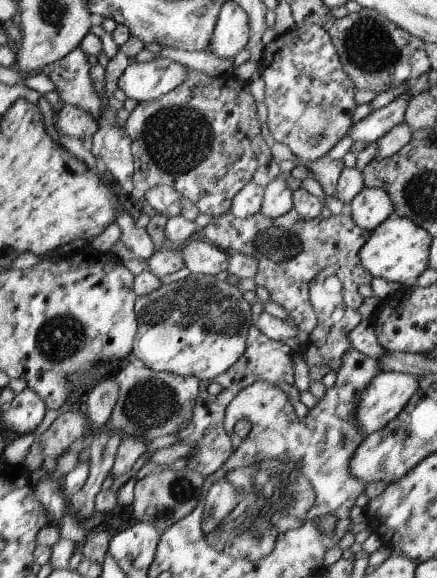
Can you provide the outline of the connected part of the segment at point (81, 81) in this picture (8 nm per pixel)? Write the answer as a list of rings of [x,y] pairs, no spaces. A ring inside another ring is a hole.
[[[77,46],[63,59],[48,63],[39,72],[49,77],[63,104],[79,107],[91,115],[93,121],[99,121],[103,107],[89,79],[89,67],[87,56]]]

